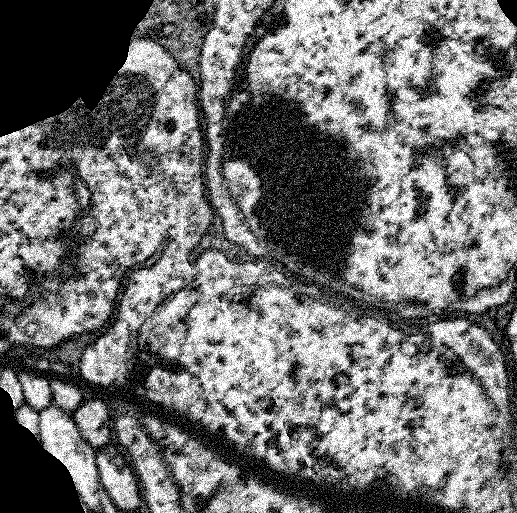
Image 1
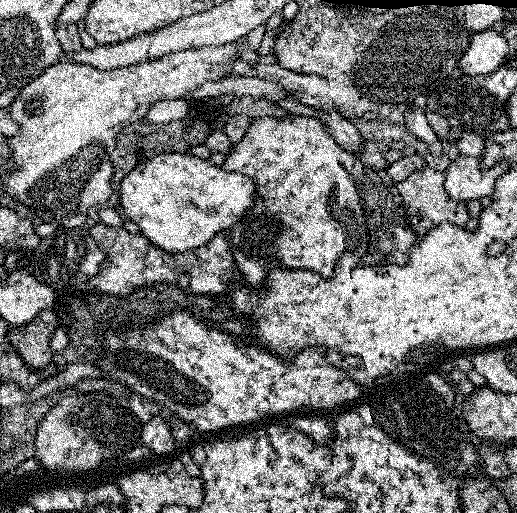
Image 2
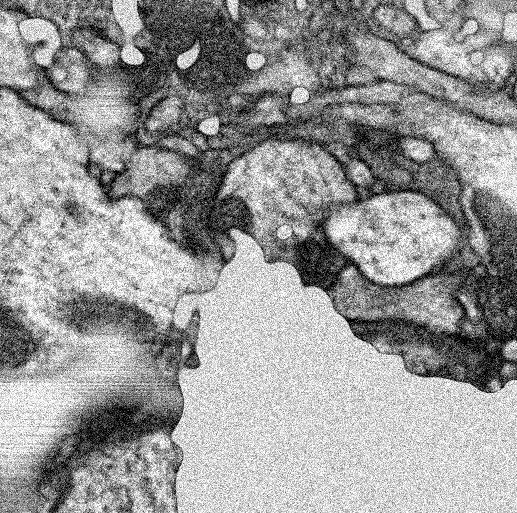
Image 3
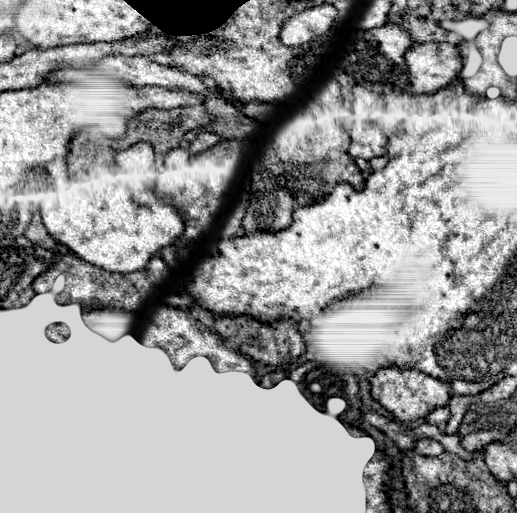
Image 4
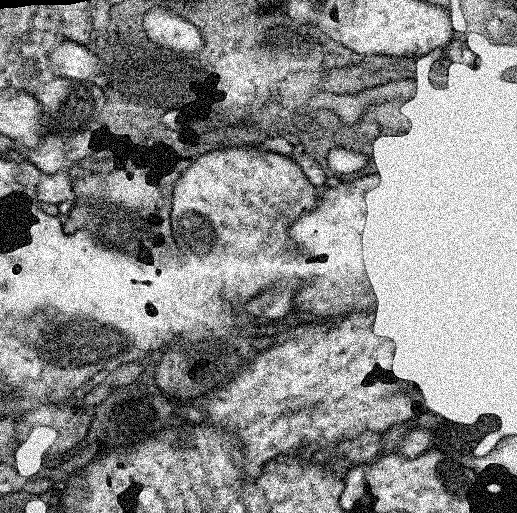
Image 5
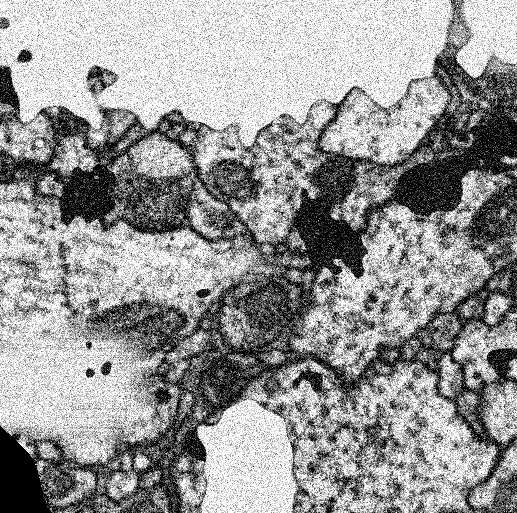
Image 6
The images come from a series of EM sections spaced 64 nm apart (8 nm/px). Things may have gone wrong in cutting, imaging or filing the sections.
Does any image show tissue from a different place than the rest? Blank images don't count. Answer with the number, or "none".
1

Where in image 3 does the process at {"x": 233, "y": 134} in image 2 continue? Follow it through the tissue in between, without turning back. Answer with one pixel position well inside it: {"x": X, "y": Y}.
{"x": 340, "y": 153}

